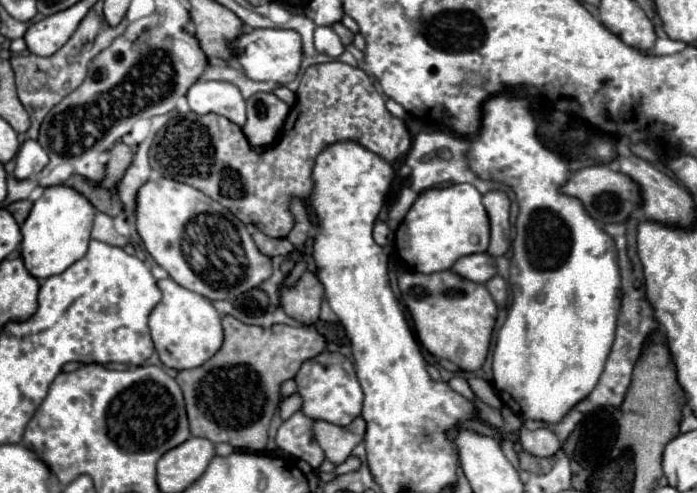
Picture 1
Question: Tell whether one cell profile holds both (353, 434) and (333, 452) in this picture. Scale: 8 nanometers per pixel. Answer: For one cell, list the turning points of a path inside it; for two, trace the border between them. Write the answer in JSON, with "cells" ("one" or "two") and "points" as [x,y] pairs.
{"cells":"one","points":[[345,446]]}

